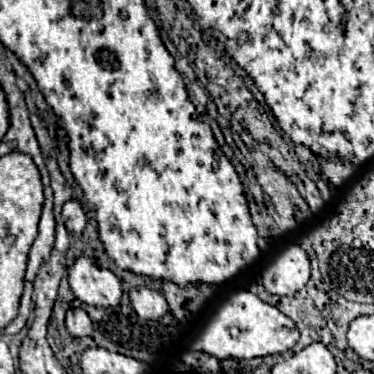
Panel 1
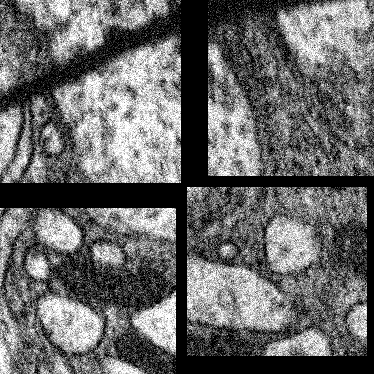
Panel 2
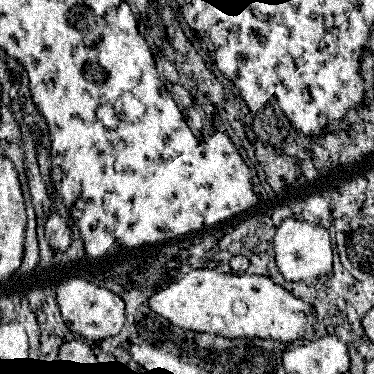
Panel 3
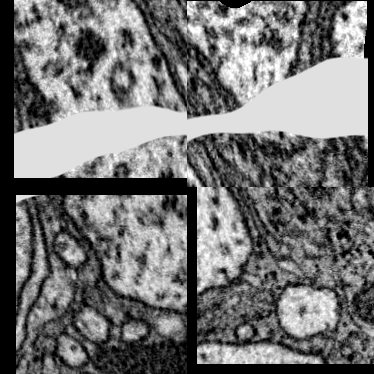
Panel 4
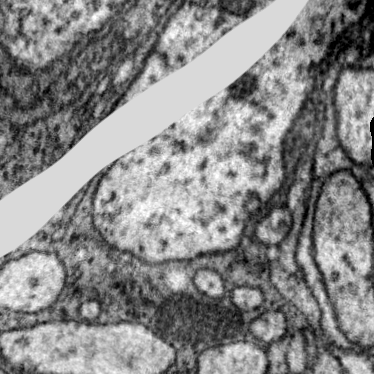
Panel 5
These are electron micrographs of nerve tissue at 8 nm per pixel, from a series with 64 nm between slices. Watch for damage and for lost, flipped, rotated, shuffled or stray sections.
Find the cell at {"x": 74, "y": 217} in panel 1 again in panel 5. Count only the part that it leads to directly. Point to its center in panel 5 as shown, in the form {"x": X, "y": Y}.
{"x": 270, "y": 230}

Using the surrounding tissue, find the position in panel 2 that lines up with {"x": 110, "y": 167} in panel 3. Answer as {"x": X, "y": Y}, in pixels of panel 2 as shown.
{"x": 111, "y": 85}

